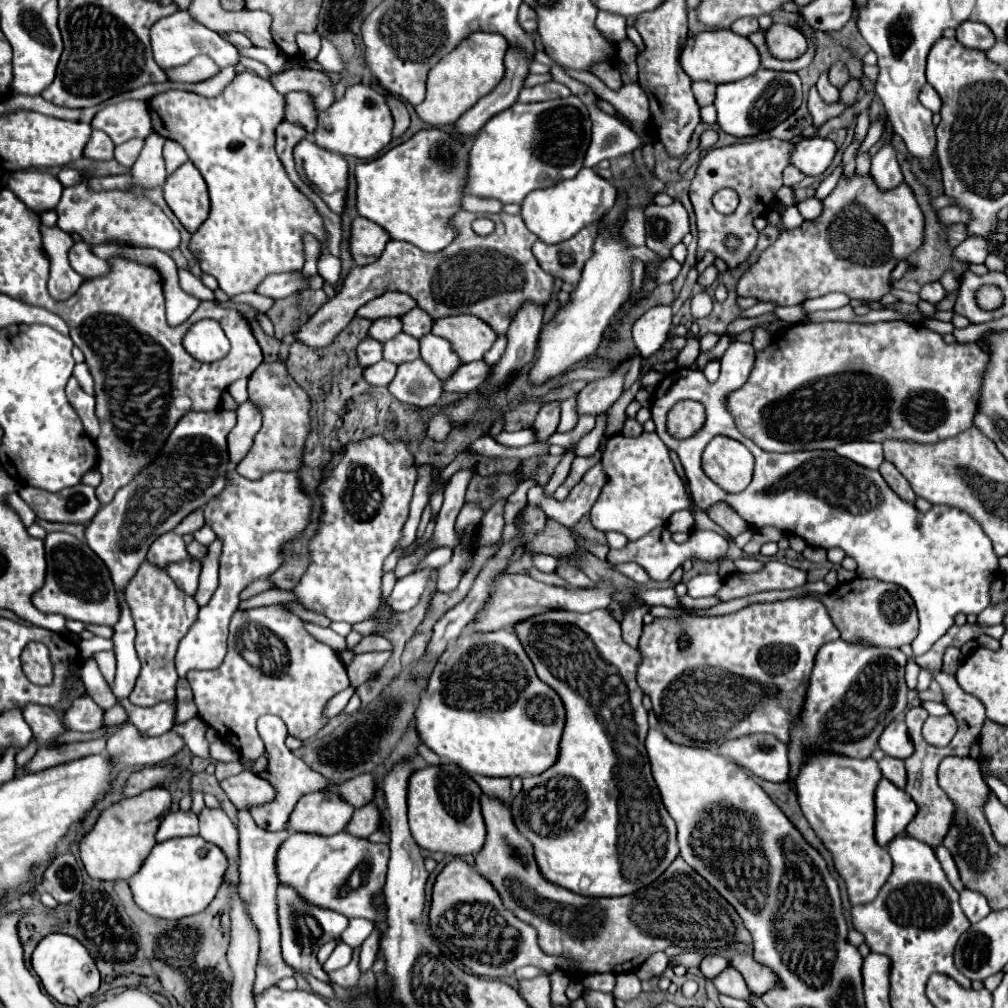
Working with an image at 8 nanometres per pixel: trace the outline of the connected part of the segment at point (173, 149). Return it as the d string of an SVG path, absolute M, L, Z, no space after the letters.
M170 141L170 145L166 147L165 156L165 167L168 175L174 173L174 171L176 171L182 163L186 163L186 161L188 161L188 155L184 153L184 149L182 149L178 143L172 143L172 141Z

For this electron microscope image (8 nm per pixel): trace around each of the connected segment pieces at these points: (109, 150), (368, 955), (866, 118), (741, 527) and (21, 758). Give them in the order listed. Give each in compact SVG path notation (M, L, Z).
M92 131L92 137L84 149L84 155L94 161L112 161L114 159L114 143L102 131Z
M376 929L372 931L372 935L364 941L362 951L360 951L360 971L368 971L372 967L372 963L376 961L378 955L378 947L380 947L380 935L376 935Z
M870 108L864 110L857 118L854 139L864 140L870 127Z
M716 503L710 509L706 509L706 513L712 521L716 521L720 527L724 527L732 537L736 537L748 529L748 523L734 509L730 509L728 503Z
M33 736L32 741L28 744L28 747L18 751L15 757L17 768L23 767L26 763L28 763L35 755L37 748L36 738Z

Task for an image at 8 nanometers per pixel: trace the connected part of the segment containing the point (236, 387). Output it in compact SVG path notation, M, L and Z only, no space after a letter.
M238 379L238 381L234 381L234 383L228 387L228 393L232 395L232 399L234 399L238 405L244 403L244 399L248 399L246 383L248 383L248 379Z

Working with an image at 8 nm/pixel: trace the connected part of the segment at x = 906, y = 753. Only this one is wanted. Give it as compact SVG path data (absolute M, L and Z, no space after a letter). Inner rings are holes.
M892 721L884 733L880 735L878 739L878 745L880 749L890 755L890 757L898 757L898 759L906 759L912 755L914 747L912 747L912 741L908 737L908 729L902 721Z

